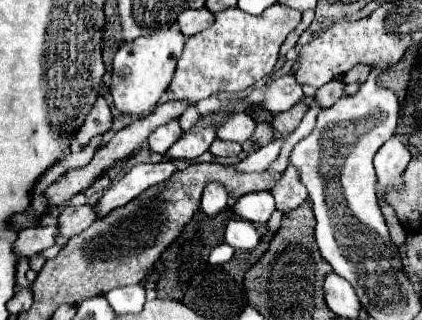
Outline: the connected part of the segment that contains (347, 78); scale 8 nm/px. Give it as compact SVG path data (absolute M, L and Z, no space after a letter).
M356 65L354 69L350 69L346 75L344 75L344 83L364 83L368 79L368 73L370 73L370 67L366 65Z

